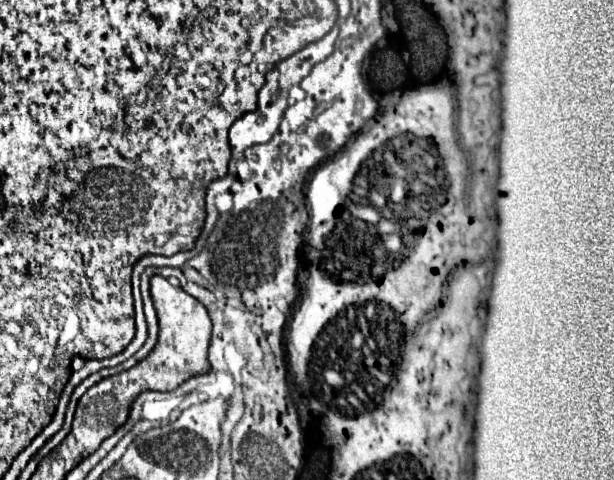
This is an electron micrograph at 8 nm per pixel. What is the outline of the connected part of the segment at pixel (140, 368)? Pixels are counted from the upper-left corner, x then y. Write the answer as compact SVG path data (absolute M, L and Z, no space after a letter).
M158 274L150 278L150 294L158 316L158 342L142 362L138 362L126 372L102 378L98 384L88 388L78 400L72 430L62 440L68 442L68 452L76 456L76 464L84 460L84 456L90 456L102 444L102 440L112 436L126 422L130 404L140 392L174 390L184 380L210 372L206 354L210 346L212 324L206 308L196 298L186 294L180 286L172 286L166 278Z

